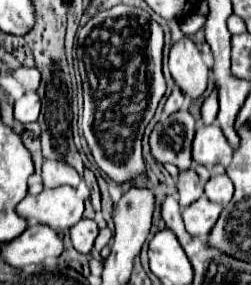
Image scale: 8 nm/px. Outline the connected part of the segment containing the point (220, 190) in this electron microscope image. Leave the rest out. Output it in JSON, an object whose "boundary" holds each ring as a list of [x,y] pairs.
{"boundary":[[[222,174],[222,176],[212,176],[212,178],[206,182],[206,186],[204,186],[204,194],[206,194],[208,200],[226,206],[226,204],[232,200],[234,184],[232,184],[232,180],[230,180],[226,174]]]}

